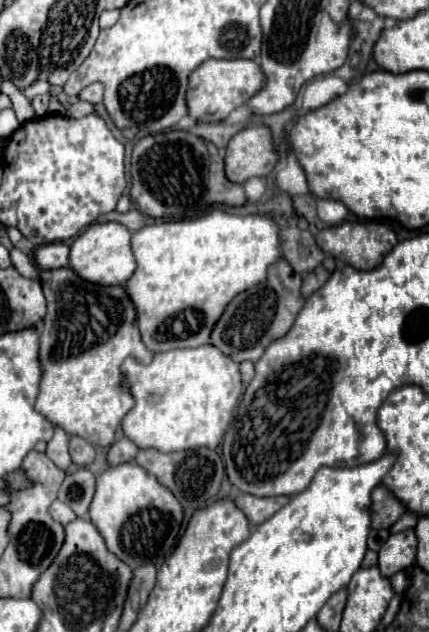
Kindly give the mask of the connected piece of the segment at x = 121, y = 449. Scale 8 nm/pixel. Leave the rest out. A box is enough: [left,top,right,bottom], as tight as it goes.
[106,438,138,466]

